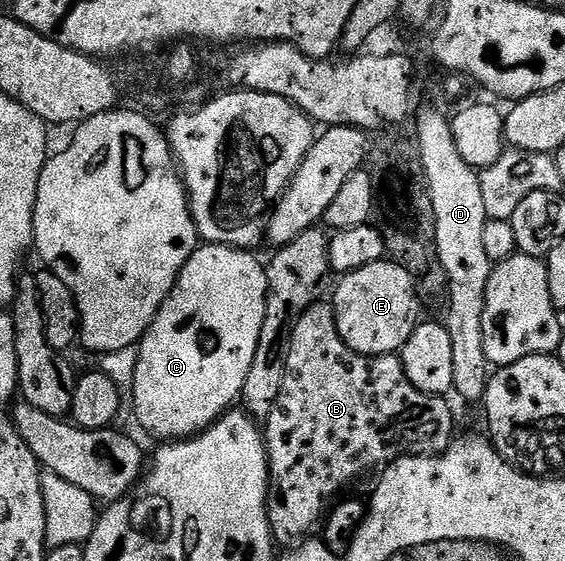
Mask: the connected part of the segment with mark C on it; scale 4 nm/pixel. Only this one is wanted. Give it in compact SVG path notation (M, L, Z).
M201 243L196 249L196 253L189 258L186 266L178 274L174 290L162 302L154 322L148 327L148 333L138 345L140 357L138 358L138 370L134 374L134 382L130 389L132 395L132 408L136 411L136 420L152 436L157 436L157 441L171 442L182 440L189 436L194 436L198 432L215 424L225 412L233 407L232 404L241 399L246 374L250 374L250 366L254 366L254 354L258 350L258 338L262 334L262 322L266 318L266 302L268 301L268 274L265 265L260 264L255 251L246 248L231 248L221 244Z

